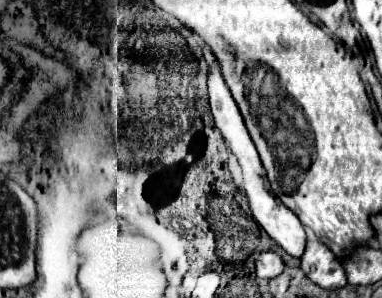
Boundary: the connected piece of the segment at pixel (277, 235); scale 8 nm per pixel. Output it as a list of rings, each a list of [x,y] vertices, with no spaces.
[[[211,68],[209,70],[209,102],[211,102],[211,112],[213,112],[213,120],[215,120],[215,126],[217,130],[221,132],[221,136],[225,138],[229,150],[233,152],[233,156],[237,158],[239,166],[241,166],[241,172],[243,172],[243,182],[241,182],[241,188],[245,190],[247,198],[249,198],[249,206],[251,206],[251,214],[253,218],[259,222],[259,226],[291,256],[295,258],[301,258],[303,250],[305,250],[305,230],[303,230],[303,224],[299,222],[299,218],[295,214],[291,214],[291,210],[287,210],[287,206],[283,206],[283,202],[277,202],[275,194],[271,194],[271,186],[267,182],[267,174],[263,170],[263,164],[259,160],[259,154],[253,146],[253,140],[251,136],[247,134],[247,128],[243,124],[243,118],[239,114],[239,108],[237,104],[233,102],[231,98],[231,92],[229,88],[225,86],[223,78],[221,78],[221,72],[219,68]]]

